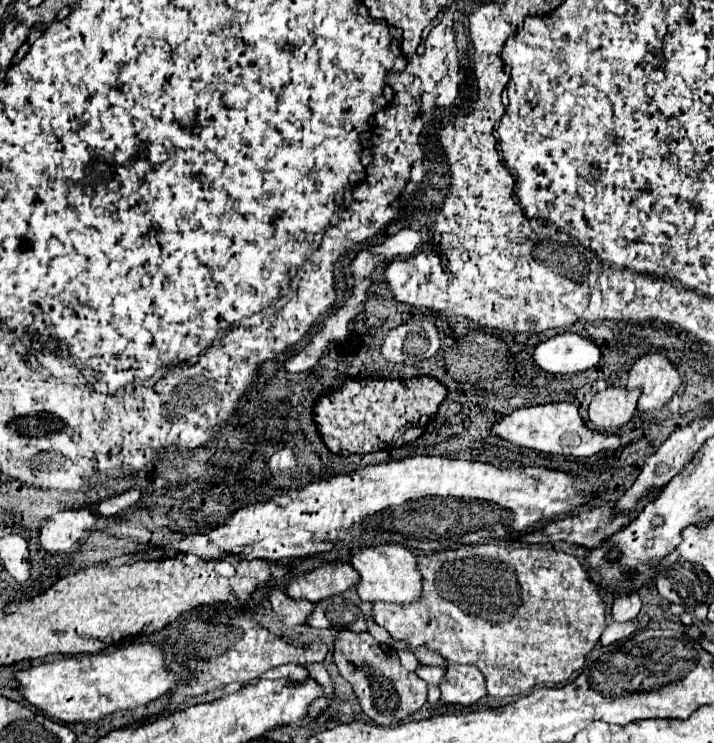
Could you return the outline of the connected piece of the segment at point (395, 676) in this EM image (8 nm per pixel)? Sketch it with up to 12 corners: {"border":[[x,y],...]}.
{"border":[[339,632],[333,658],[375,724],[397,726],[427,684],[367,632]]}

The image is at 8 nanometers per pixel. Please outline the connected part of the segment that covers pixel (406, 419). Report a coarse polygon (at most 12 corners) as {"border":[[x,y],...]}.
{"border":[[431,376],[347,378],[315,400],[333,454],[419,438],[445,396]]}

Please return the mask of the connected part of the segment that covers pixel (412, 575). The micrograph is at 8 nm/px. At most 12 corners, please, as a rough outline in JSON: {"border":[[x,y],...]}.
{"border":[[401,544],[351,552],[363,602],[421,594],[415,554]]}

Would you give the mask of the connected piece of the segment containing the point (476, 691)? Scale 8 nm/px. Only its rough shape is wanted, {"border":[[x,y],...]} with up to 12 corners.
{"border":[[449,664],[439,688],[443,704],[469,706],[487,696],[471,664]]}

